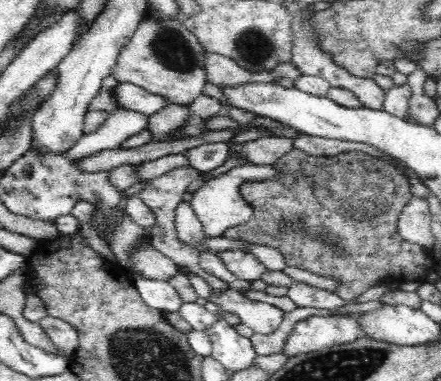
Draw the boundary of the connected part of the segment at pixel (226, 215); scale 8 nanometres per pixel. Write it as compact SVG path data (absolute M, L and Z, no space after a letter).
M274 164L241 165L224 172L214 179L209 179L197 189L190 200L191 207L202 222L206 236L223 236L227 228L247 222L252 216L252 208L240 200L239 187L243 182L265 182L281 178L281 171L275 169Z

